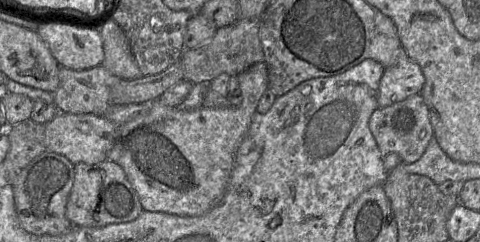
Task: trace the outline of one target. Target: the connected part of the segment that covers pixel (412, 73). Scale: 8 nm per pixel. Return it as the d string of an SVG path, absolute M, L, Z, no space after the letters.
M401 47L395 62L384 69L379 84L378 106L384 108L420 94L424 83L425 77L420 66Z

